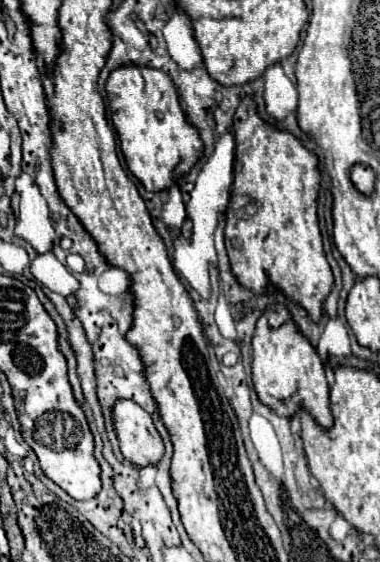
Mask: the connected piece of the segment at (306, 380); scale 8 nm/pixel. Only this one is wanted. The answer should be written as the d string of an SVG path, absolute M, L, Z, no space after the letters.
M272 305L264 311L256 325L252 349L252 383L260 403L272 407L276 415L286 419L308 411L322 429L332 429L334 419L330 413L330 389L324 377L324 365L316 349L296 331L286 307Z

